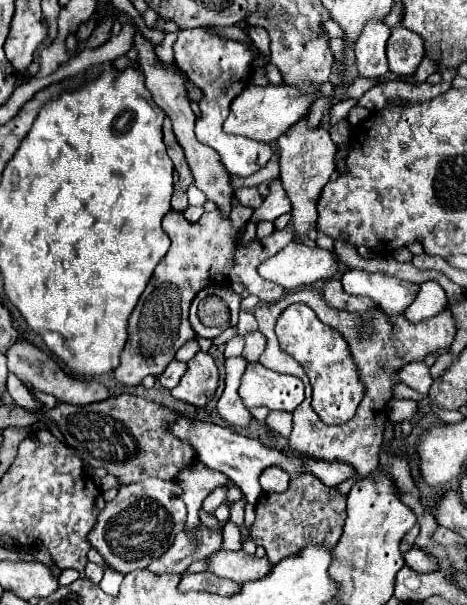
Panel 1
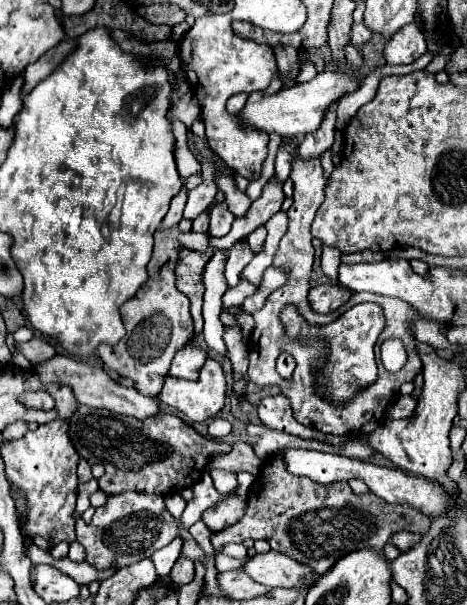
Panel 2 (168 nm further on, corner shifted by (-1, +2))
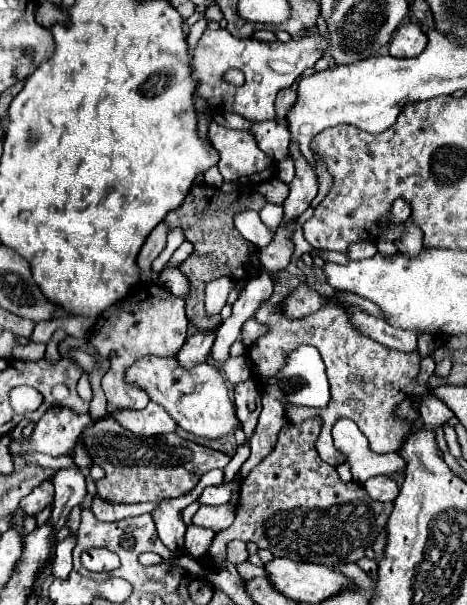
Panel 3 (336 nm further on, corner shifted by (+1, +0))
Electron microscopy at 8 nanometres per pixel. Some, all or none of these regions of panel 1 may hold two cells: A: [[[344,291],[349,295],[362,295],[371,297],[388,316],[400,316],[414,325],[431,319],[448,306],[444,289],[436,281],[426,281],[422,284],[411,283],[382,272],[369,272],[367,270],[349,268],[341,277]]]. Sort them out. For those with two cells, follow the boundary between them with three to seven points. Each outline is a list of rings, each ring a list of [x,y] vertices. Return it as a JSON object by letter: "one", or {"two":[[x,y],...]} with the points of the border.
{"A":{"two":[[419,284],[414,300],[403,313]]}}

